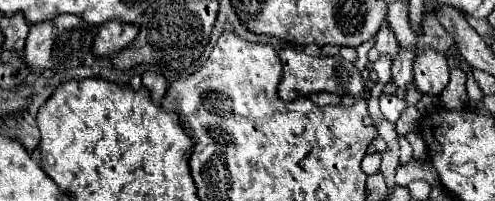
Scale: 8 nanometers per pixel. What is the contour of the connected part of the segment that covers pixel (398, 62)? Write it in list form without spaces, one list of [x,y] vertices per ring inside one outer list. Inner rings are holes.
[[[400,48],[398,56],[392,62],[392,82],[398,88],[404,88],[412,82],[412,50]]]

